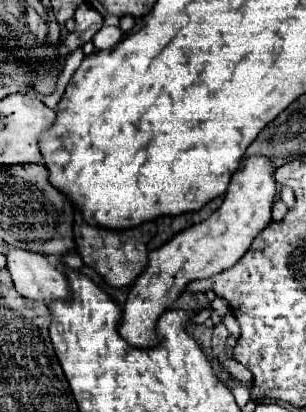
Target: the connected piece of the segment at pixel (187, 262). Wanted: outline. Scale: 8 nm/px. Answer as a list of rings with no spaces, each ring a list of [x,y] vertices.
[[[251,155],[243,159],[243,165],[233,173],[229,189],[221,207],[205,221],[183,229],[163,247],[149,253],[147,267],[133,283],[127,303],[123,307],[123,321],[119,325],[121,337],[129,345],[151,347],[157,343],[153,333],[157,317],[163,309],[169,309],[175,297],[185,289],[189,281],[207,279],[235,265],[239,257],[245,255],[257,233],[261,233],[271,223],[271,207],[277,195],[275,167],[263,155]]]

